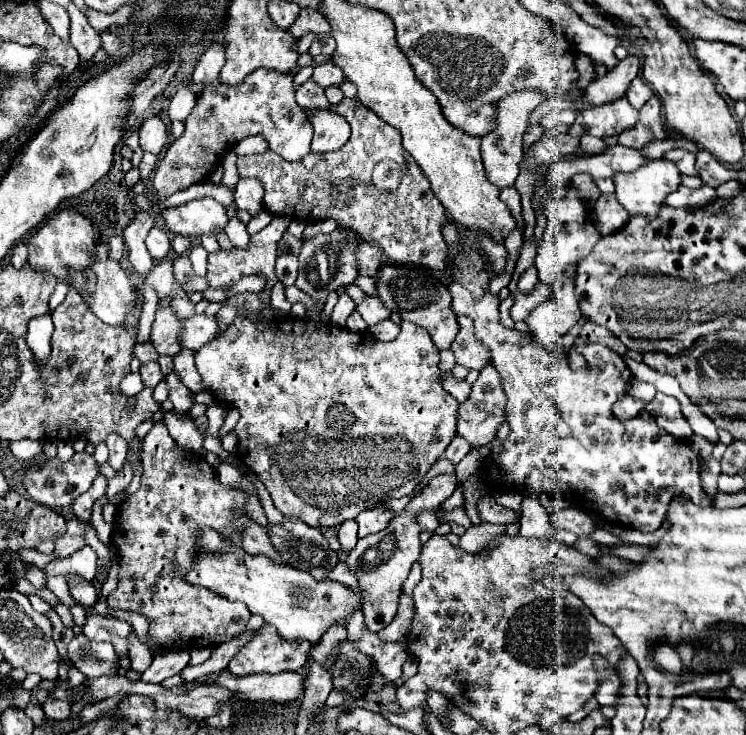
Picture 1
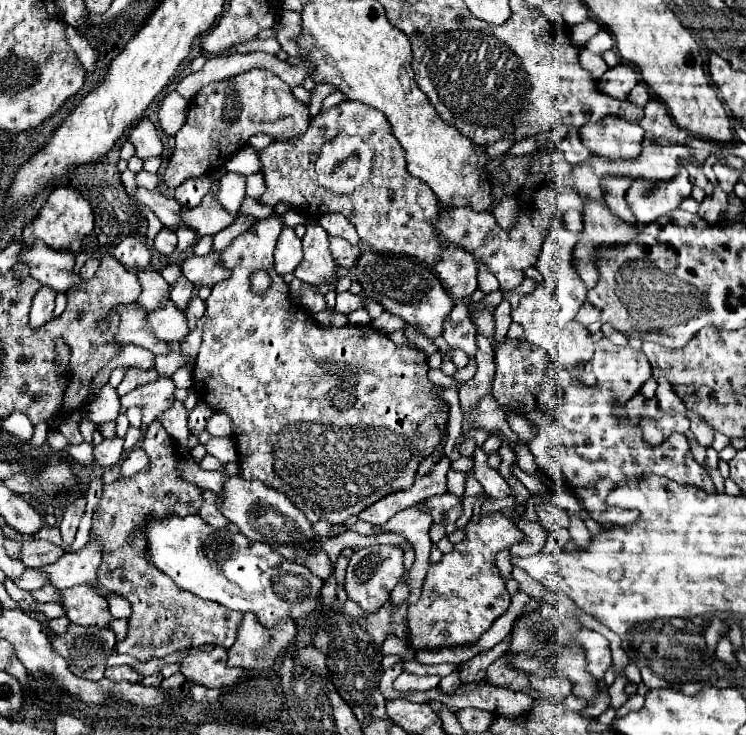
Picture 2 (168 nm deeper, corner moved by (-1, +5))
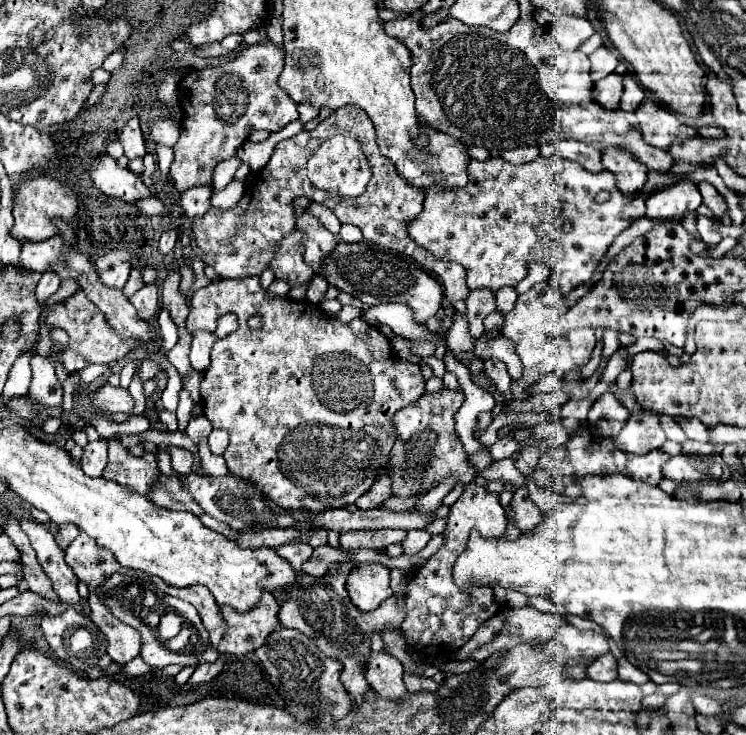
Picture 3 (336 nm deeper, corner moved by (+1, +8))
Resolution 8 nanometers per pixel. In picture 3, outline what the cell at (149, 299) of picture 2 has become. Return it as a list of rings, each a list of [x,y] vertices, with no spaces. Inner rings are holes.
[[[131,270],[131,274],[129,274],[129,280],[127,280],[127,284],[125,284],[125,288],[123,288],[123,294],[125,296],[131,296],[133,292],[137,292],[139,288],[143,288],[143,280],[141,280],[141,272],[139,270]]]

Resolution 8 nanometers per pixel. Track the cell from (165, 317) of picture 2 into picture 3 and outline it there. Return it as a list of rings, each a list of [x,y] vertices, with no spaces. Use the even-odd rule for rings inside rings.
[[[147,284],[139,292],[129,296],[129,302],[137,308],[139,316],[147,322],[151,322],[155,318],[155,314],[159,312],[159,302],[157,300],[159,300],[159,294],[157,294],[157,288],[153,284]]]

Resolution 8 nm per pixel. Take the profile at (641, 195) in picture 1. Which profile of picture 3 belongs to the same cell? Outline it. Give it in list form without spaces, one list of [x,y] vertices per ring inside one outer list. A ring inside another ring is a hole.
[[[679,180],[665,190],[651,194],[645,206],[651,220],[677,218],[685,212],[695,212],[701,206],[701,194],[697,190],[697,184],[693,184],[691,180]]]

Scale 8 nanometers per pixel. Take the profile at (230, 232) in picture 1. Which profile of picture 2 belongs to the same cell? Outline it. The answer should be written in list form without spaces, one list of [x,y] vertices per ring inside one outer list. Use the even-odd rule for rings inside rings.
[[[225,173],[219,181],[217,197],[227,213],[233,217],[239,215],[239,207],[245,199],[245,175],[241,173]]]

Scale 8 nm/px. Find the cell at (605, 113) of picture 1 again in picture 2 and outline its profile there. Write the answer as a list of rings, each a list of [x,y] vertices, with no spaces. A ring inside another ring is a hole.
[[[607,115],[599,123],[579,129],[581,141],[595,153],[609,159],[635,159],[641,153],[643,127],[621,115]]]

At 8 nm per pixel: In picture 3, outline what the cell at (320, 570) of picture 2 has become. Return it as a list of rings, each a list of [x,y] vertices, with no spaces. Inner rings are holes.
[[[293,540],[293,542],[289,542],[289,544],[277,546],[277,548],[275,548],[275,552],[277,552],[281,558],[285,558],[285,560],[293,566],[293,570],[295,570],[295,572],[299,572],[299,570],[301,570],[301,564],[303,564],[303,562],[307,562],[307,560],[311,558],[313,548],[311,548],[307,542]]]

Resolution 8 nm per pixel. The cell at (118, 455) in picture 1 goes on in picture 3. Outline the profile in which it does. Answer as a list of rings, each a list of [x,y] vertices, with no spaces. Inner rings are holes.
[[[103,438],[95,440],[95,442],[89,442],[85,448],[83,448],[83,456],[79,460],[81,464],[81,470],[91,476],[91,478],[99,478],[105,464],[107,464],[107,442]]]

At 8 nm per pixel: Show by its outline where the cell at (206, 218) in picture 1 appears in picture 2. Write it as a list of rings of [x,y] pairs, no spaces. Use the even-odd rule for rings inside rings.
[[[139,189],[137,193],[137,201],[141,205],[147,205],[165,227],[179,227],[183,223],[183,211],[187,207],[183,207],[181,203],[177,203],[173,197],[167,197],[159,191],[147,191],[147,189]]]

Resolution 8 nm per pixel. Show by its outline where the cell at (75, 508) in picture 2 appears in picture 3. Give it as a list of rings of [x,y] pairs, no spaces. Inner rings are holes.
[[[69,524],[69,528],[59,528],[55,540],[57,540],[57,546],[65,550],[77,536],[79,536],[79,528],[73,528],[73,524]]]

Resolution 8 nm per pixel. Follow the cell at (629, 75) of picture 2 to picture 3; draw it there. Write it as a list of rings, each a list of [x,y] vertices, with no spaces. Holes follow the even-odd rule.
[[[609,74],[609,76],[601,78],[599,82],[595,82],[595,88],[593,88],[595,102],[599,102],[603,108],[609,108],[609,110],[617,108],[619,100],[621,100],[621,94],[623,94],[621,80],[623,80],[623,76]]]

